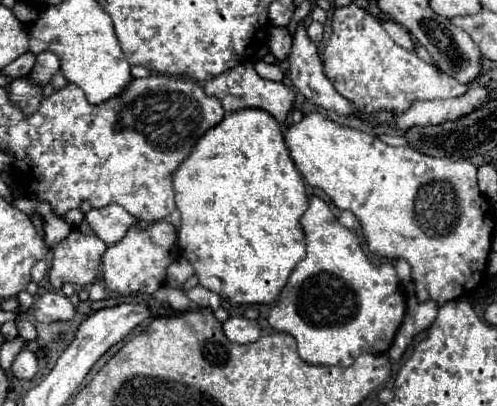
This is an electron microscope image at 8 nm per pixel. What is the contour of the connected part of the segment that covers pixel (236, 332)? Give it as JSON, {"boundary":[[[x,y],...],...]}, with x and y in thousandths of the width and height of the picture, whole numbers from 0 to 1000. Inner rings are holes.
{"boundary":[[[467,778],[467,783],[459,783],[459,793],[451,793],[451,823],[459,828],[463,842],[503,847],[523,833],[523,798],[515,788]]]}

